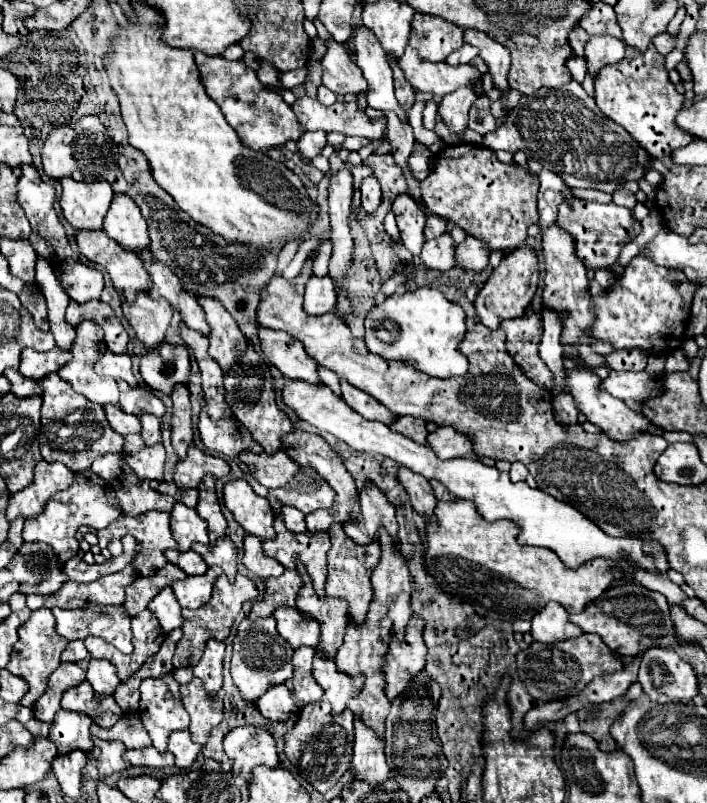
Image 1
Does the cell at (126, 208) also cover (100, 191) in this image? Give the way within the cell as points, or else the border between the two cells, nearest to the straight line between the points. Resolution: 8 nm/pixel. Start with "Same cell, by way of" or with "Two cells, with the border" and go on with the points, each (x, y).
Two cells, with the border (104, 231), (104, 219), (106, 213), (109, 211), (111, 200), (113, 200), (114, 195), (116, 194)

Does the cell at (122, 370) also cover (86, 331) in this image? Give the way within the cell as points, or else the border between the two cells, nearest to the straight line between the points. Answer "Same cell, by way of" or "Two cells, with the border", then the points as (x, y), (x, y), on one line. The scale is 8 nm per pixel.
Two cells, with the border (108, 349), (105, 353), (102, 353), (102, 358), (94, 365), (94, 371), (99, 376), (114, 378), (116, 381), (118, 381)

